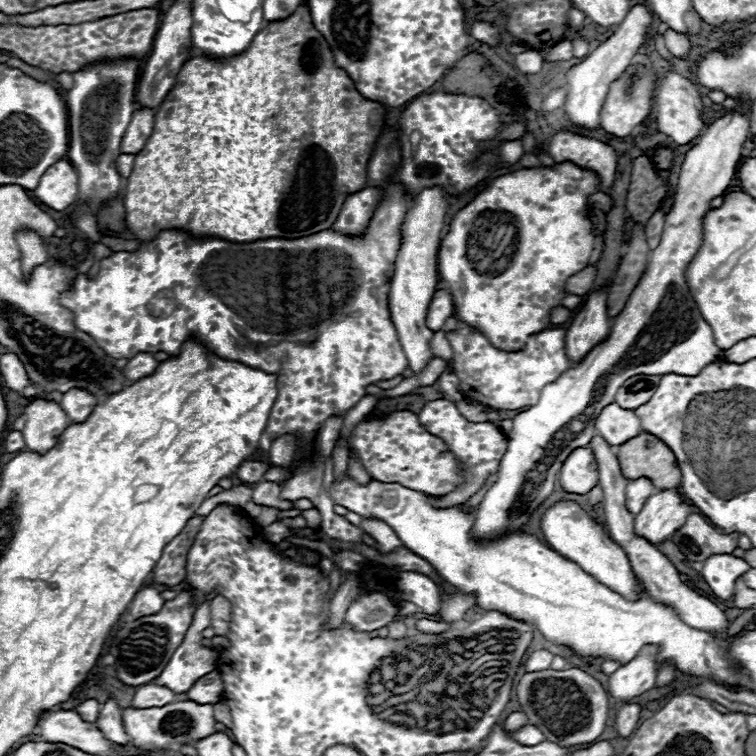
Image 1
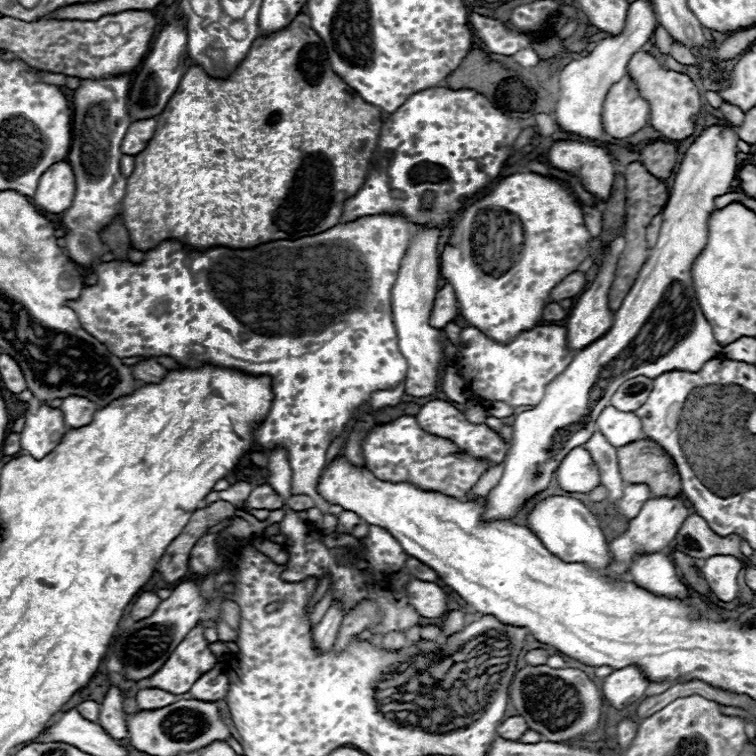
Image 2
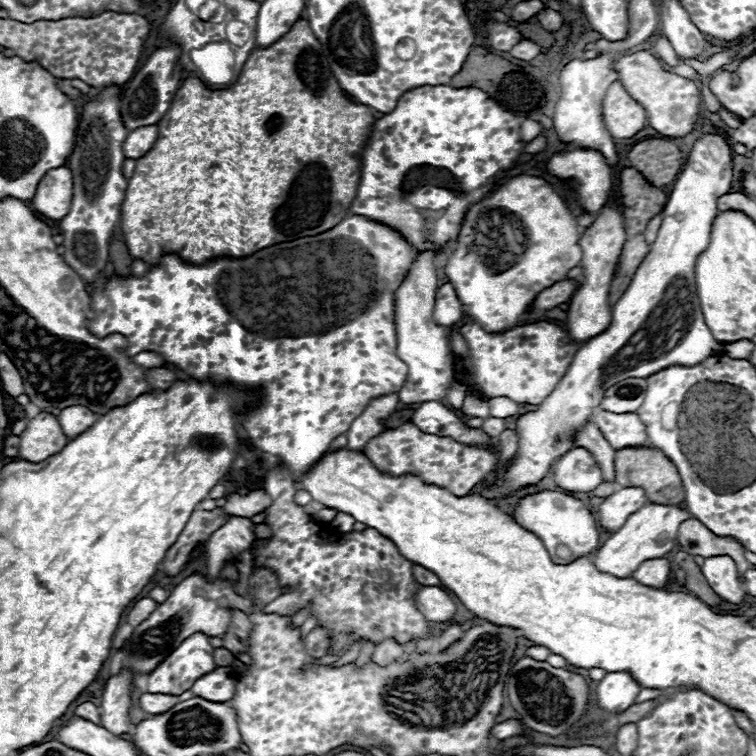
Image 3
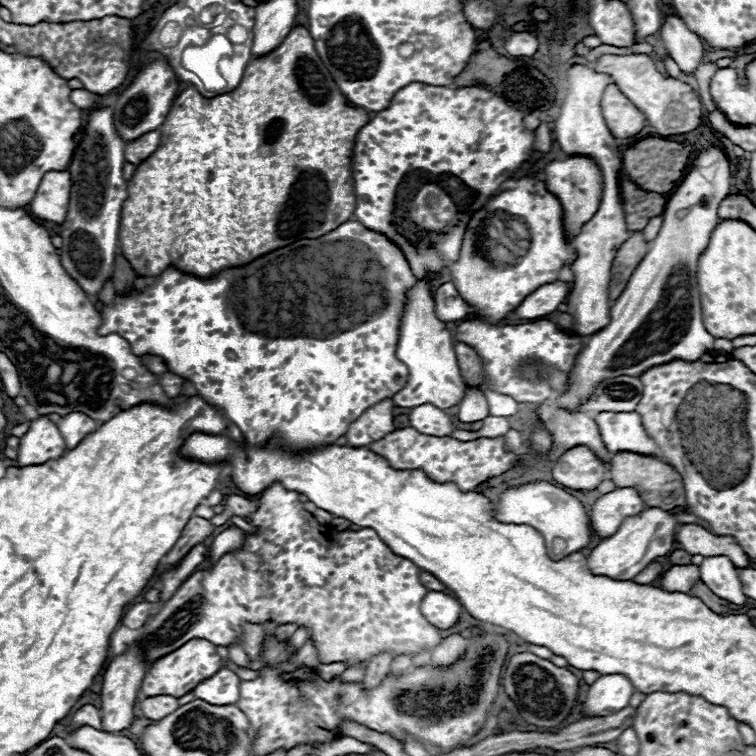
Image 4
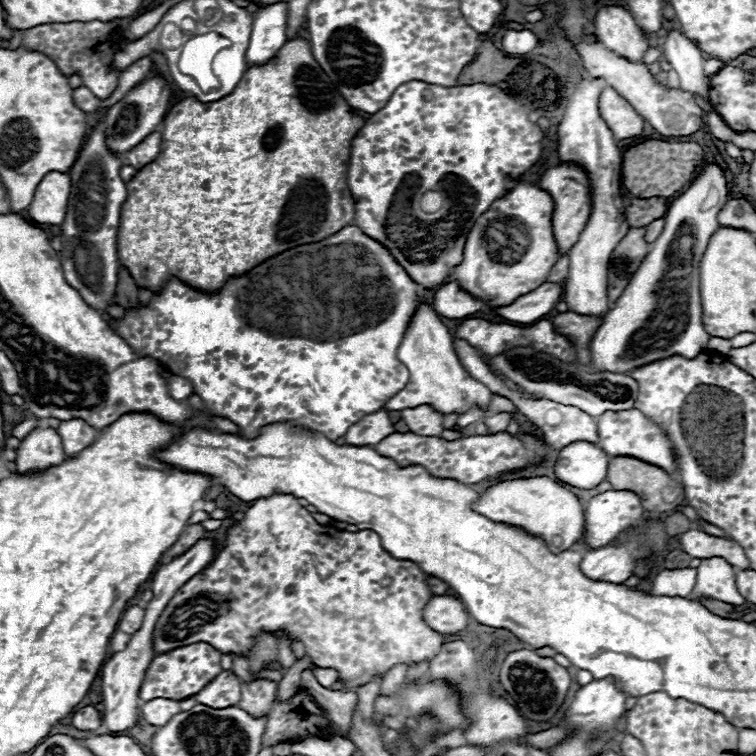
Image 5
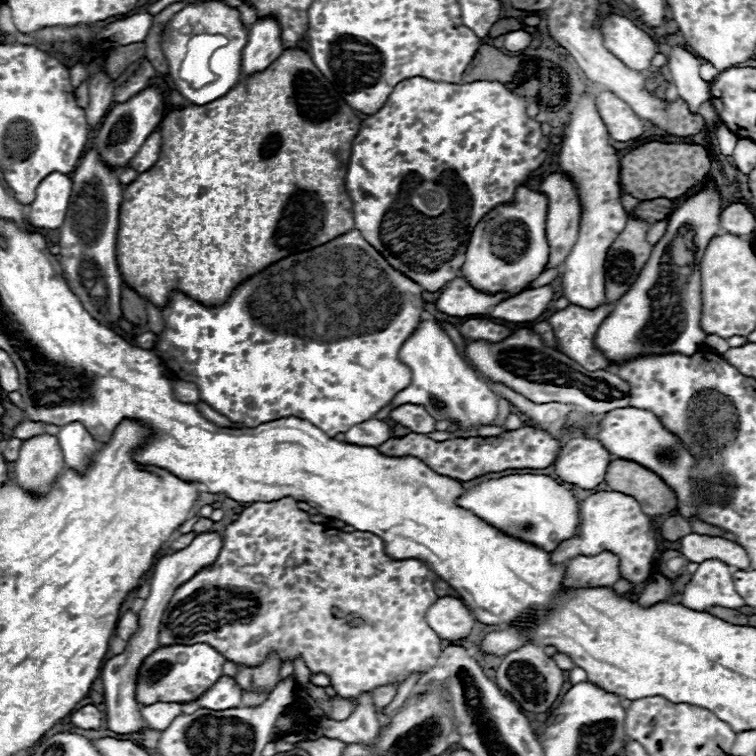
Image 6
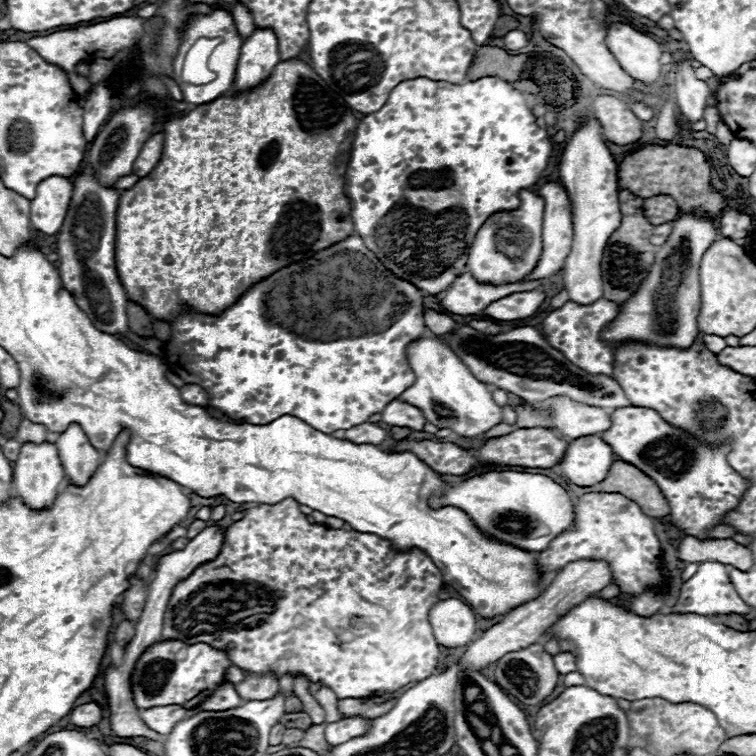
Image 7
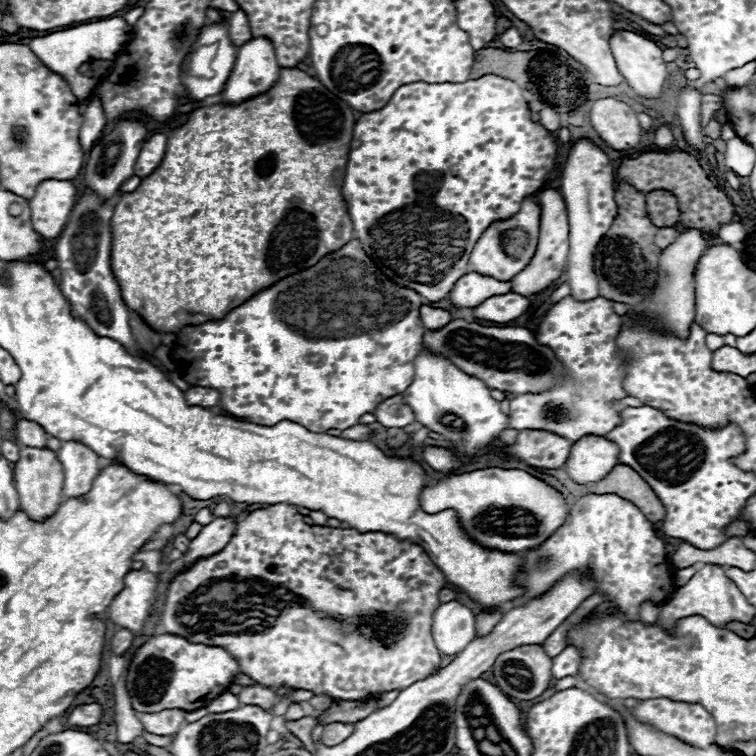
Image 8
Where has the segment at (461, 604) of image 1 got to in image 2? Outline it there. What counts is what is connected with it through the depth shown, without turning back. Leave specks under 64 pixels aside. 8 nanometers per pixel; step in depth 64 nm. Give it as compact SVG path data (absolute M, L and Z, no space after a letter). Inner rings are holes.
M448 610L444 616L444 636L450 636L452 632L460 632L464 628L464 612L460 610Z

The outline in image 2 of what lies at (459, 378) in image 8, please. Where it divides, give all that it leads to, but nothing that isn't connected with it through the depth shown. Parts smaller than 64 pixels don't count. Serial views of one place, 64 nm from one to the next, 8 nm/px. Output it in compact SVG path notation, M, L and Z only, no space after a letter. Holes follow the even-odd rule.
M416 224L412 234L412 244L406 250L396 282L392 286L392 320L398 334L398 348L402 356L408 360L408 374L404 380L406 394L420 398L436 392L440 382L442 368L442 352L438 344L438 332L428 324L428 316L432 310L432 300L438 292L438 238L440 230L432 224Z

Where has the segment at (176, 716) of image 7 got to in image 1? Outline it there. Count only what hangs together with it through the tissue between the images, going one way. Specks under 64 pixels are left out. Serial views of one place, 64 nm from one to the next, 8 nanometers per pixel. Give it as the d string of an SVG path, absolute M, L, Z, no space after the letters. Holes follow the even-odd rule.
M146 684L140 686L132 698L132 706L134 708L162 708L170 702L174 702L176 694L168 688L156 686L156 684Z

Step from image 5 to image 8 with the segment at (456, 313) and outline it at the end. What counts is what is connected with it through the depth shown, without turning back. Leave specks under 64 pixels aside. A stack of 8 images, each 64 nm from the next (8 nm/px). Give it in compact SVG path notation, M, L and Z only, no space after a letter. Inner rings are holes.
M470 272L470 274L464 274L462 278L458 278L458 282L454 284L454 288L448 294L448 300L456 308L472 310L492 296L508 294L510 288L512 288L510 282L500 282L500 280L492 280L490 276L480 276L476 272Z

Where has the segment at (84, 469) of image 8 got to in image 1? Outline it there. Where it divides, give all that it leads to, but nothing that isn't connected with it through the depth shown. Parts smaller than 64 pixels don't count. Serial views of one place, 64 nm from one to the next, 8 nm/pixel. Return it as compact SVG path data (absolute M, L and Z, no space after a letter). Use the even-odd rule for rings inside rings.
M70 388L68 392L64 392L60 402L64 412L68 412L70 422L84 422L92 414L96 404L96 396L84 388Z

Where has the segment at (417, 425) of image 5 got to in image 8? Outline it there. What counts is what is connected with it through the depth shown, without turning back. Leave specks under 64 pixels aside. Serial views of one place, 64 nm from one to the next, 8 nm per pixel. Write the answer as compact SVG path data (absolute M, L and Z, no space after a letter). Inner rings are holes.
M392 396L392 400L384 400L380 408L376 408L376 420L386 428L404 428L416 422L414 410L404 404L402 396Z

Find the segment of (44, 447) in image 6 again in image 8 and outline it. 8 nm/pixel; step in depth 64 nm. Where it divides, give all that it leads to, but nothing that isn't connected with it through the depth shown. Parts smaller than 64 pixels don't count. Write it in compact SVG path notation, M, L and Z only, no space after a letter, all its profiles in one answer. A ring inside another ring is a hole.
M20 448L20 458L14 464L14 486L20 498L20 508L32 516L32 520L44 520L44 516L52 516L56 512L60 498L62 498L62 486L64 486L64 472L62 464L54 450L48 448Z

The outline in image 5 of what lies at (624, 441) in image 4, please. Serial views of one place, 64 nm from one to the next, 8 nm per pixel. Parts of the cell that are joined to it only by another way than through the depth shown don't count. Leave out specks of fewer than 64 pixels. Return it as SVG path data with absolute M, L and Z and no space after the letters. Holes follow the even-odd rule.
M624 410L624 412L604 412L596 420L598 424L598 436L600 436L600 448L610 456L636 456L638 460L648 460L650 464L656 464L664 468L666 472L676 472L676 464L672 458L672 448L668 444L668 436L656 428L640 410Z

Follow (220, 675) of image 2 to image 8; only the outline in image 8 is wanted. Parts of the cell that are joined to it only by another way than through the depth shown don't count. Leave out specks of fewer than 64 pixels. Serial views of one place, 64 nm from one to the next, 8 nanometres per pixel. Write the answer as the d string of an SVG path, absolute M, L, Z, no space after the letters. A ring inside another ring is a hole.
M224 690L220 696L216 696L214 700L208 702L208 706L204 708L208 714L220 714L220 712L228 712L232 708L240 708L240 700L236 694L232 694L230 690Z

